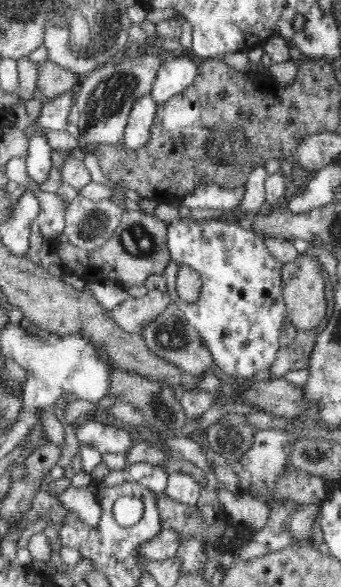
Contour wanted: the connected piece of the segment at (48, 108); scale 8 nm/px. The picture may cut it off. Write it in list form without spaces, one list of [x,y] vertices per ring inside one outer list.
[[[76,88],[63,92],[48,102],[41,104],[40,114],[37,116],[37,128],[66,131],[69,123],[66,121],[74,104],[72,100]]]

